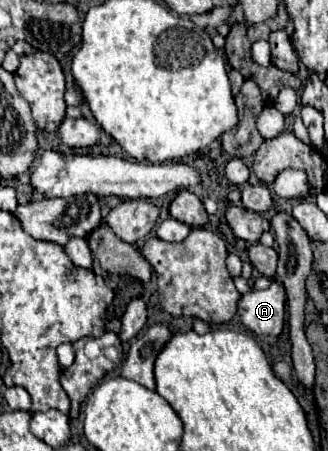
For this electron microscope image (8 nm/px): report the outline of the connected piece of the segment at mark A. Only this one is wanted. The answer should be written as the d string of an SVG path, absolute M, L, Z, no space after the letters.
M278 280L266 290L252 290L238 300L238 316L254 334L278 336L286 322L286 292Z

